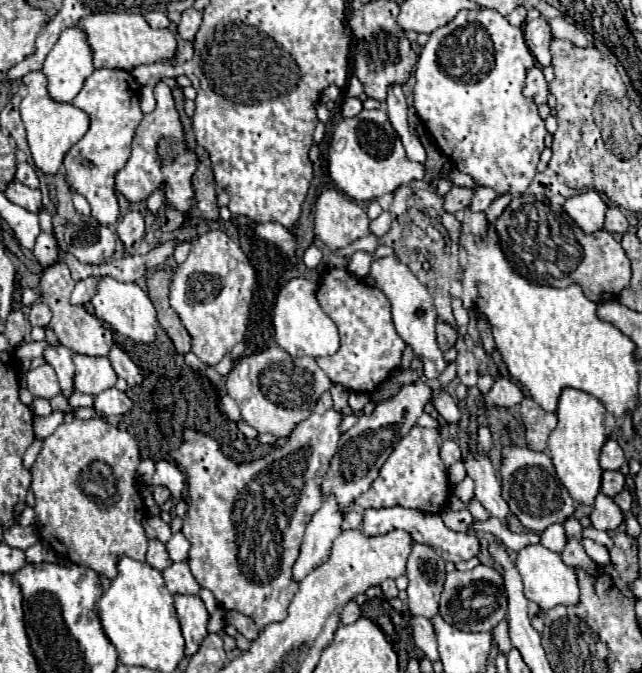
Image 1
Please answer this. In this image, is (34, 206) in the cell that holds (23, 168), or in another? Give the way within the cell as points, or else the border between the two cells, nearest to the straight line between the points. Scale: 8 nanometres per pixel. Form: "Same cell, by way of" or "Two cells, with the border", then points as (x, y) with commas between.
Two cells, with the border (15, 180), (19, 181), (20, 183), (23, 183), (24, 185), (26, 185), (26, 187), (31, 187), (32, 189), (39, 189)

